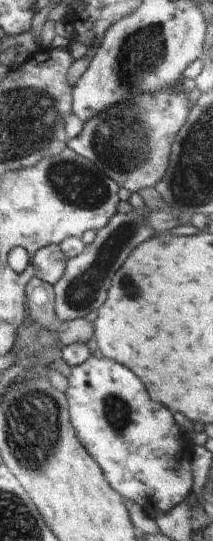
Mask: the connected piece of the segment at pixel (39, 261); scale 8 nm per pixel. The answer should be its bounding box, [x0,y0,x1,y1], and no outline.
[30,245,67,285]

